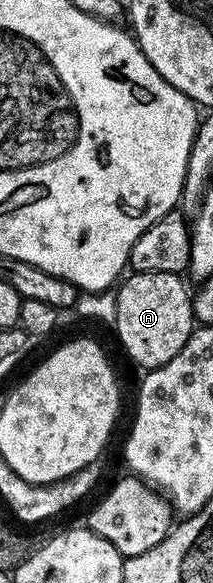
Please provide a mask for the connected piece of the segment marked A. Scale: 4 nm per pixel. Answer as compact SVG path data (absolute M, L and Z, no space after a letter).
M134 273L128 277L116 289L116 317L112 329L118 332L119 343L126 348L127 355L136 364L146 365L147 370L158 369L186 346L190 334L196 328L192 293L191 290L186 290L183 278L177 273Z

